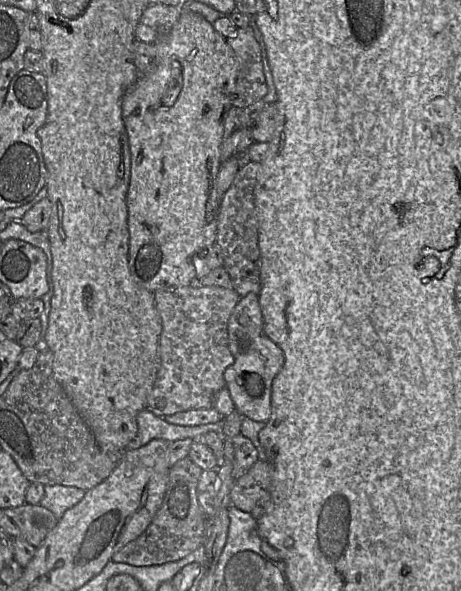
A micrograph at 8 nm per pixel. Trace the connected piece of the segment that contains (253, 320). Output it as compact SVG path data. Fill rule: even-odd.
M248 293L240 298L229 317L227 330L228 347L234 362L224 371L225 387L241 416L266 423L271 414L272 382L283 365L284 354L264 332L257 294Z

